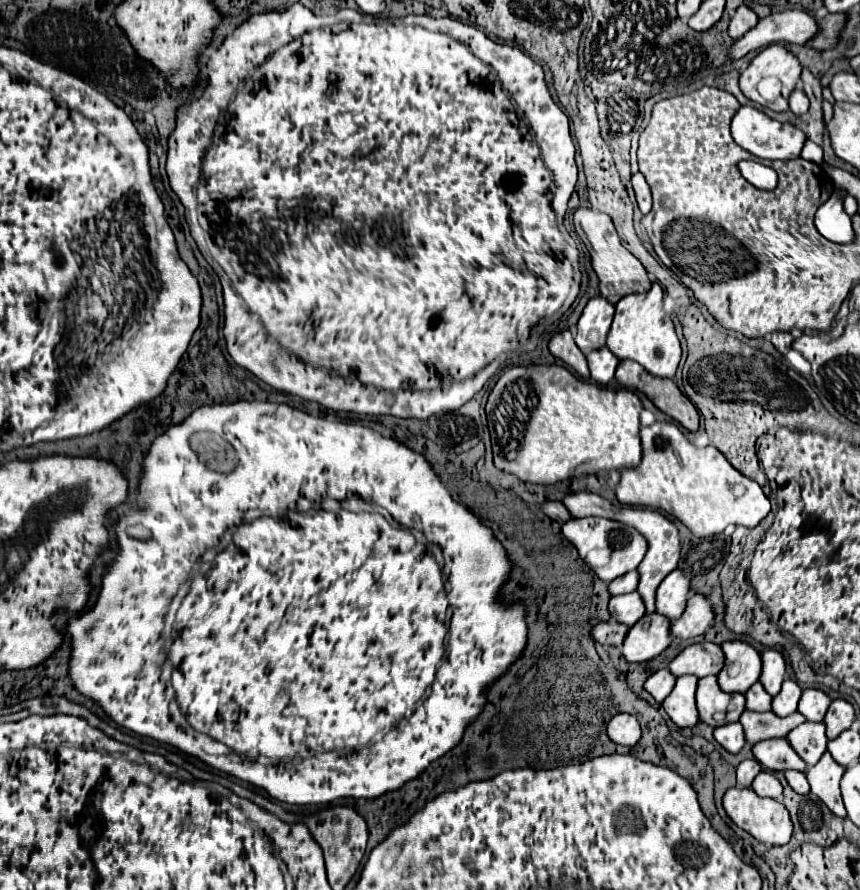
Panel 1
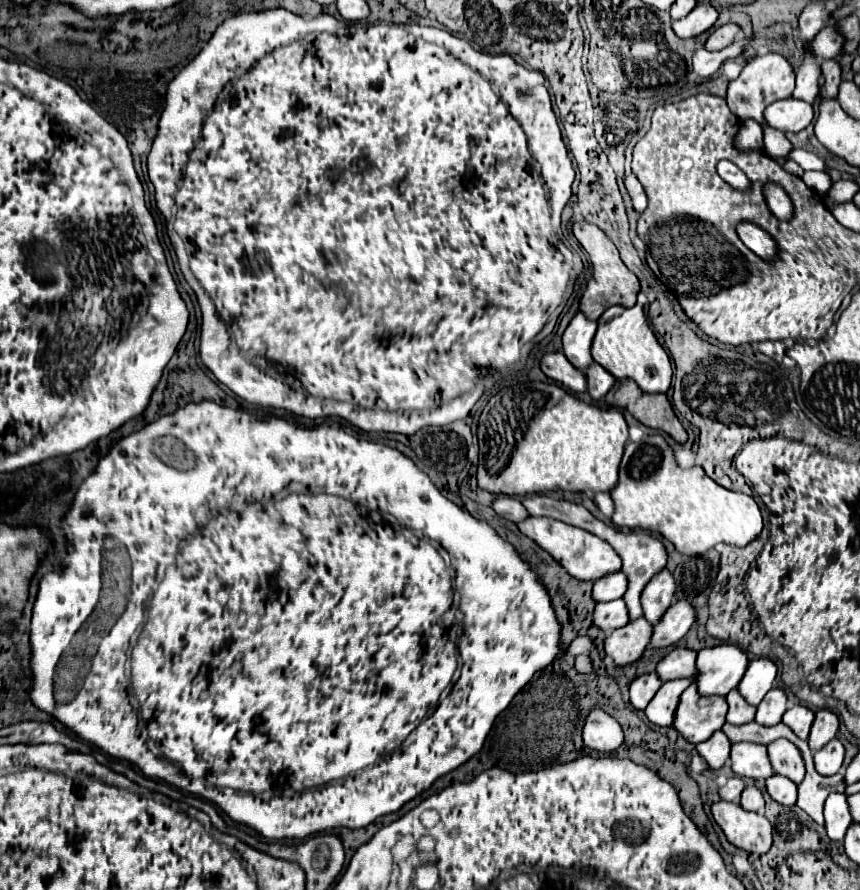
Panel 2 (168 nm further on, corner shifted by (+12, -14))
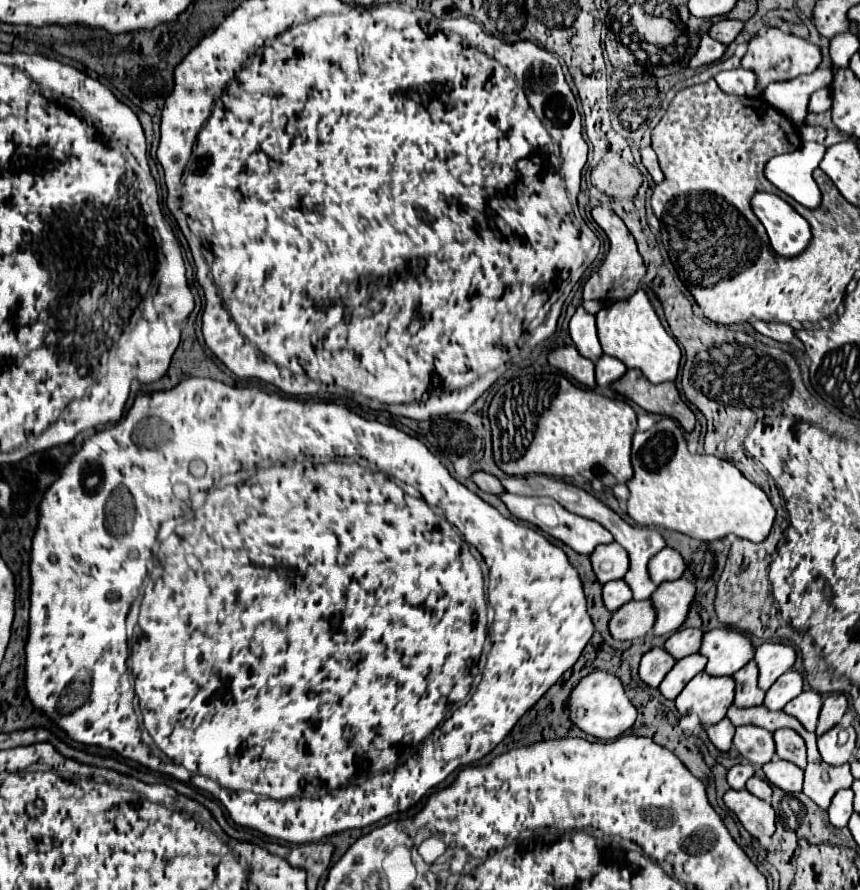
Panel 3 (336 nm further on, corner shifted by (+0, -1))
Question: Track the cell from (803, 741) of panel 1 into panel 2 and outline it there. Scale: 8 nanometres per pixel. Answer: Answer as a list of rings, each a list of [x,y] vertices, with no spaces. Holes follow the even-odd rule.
[[[779,738],[779,740],[771,742],[767,746],[767,750],[769,750],[773,770],[777,774],[787,776],[795,784],[799,784],[803,780],[803,776],[805,776],[805,760],[801,756],[801,750],[793,742],[789,742],[785,738]]]

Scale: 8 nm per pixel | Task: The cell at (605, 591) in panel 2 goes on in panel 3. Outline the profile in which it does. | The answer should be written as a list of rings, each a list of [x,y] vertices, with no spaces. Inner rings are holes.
[[[615,541],[597,545],[589,559],[591,559],[591,567],[599,583],[607,583],[611,579],[623,579],[623,575],[629,569],[627,551]]]

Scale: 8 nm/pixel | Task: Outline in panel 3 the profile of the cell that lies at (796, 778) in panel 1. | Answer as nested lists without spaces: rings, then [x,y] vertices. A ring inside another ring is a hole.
[[[773,759],[769,763],[763,765],[763,773],[767,777],[769,783],[773,783],[779,789],[785,789],[789,793],[797,793],[801,791],[803,785],[803,771],[789,763],[789,761],[781,761],[781,759]]]

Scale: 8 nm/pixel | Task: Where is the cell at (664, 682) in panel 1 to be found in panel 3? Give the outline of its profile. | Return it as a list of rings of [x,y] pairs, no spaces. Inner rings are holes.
[[[655,647],[651,651],[647,651],[641,657],[639,663],[639,677],[641,681],[645,681],[649,687],[659,687],[659,683],[663,681],[663,677],[667,675],[667,671],[675,665],[675,659],[663,649],[663,647]]]

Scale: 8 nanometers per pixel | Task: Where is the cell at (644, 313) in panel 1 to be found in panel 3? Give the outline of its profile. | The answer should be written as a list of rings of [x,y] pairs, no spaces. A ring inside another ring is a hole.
[[[639,289],[627,301],[615,301],[613,305],[603,307],[595,315],[595,319],[597,319],[597,333],[603,353],[615,355],[619,361],[627,365],[627,369],[639,369],[653,385],[675,381],[681,361],[681,349],[661,325],[643,289]]]

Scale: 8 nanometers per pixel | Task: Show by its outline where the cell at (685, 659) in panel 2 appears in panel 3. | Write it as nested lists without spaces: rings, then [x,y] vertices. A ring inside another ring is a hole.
[[[681,627],[681,631],[675,631],[665,641],[665,649],[667,649],[667,653],[673,655],[673,659],[681,659],[681,657],[687,657],[687,655],[699,651],[701,637],[703,637],[703,631],[699,631],[695,627]]]

